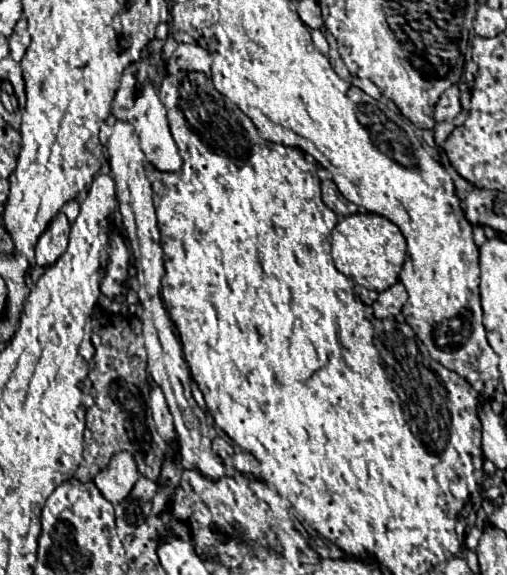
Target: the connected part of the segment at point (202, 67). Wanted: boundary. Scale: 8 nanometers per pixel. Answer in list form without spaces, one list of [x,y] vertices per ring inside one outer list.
[[[179,44],[175,50],[175,60],[179,60],[181,70],[195,70],[205,76],[211,74],[213,54],[197,44]]]

